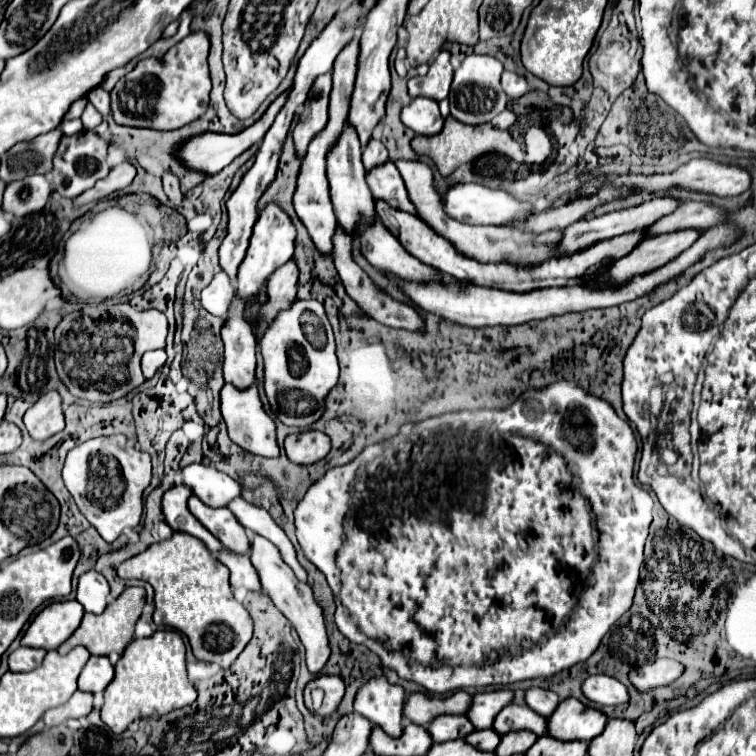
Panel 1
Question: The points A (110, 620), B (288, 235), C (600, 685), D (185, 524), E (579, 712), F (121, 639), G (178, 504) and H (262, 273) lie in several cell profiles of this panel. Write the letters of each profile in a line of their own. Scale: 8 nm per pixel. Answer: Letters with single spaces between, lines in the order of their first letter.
A F
B H
C
D G
E

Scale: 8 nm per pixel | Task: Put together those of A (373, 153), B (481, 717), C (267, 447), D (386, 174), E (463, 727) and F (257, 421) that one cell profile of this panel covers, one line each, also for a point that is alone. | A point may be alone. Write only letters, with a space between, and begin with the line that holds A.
A
B
C F
D
E

